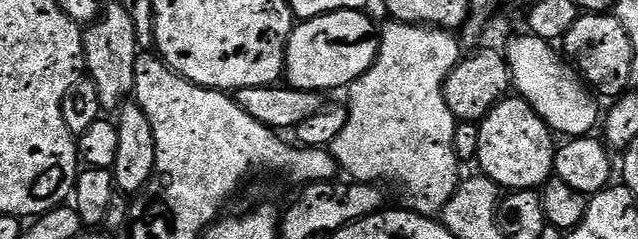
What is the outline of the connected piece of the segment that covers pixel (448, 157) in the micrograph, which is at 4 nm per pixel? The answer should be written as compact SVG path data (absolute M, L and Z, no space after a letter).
M388 22L383 24L381 28L381 35L379 38L379 53L373 62L373 66L357 79L351 85L348 85L346 94L349 100L345 102L347 111L346 124L343 130L337 134L337 138L329 145L329 151L335 159L336 165L343 171L343 169L350 175L348 176L356 183L380 183L384 182L399 182L401 192L406 202L404 204L408 211L419 213L422 216L436 217L442 213L446 202L456 192L457 186L461 181L461 161L456 154L455 147L453 146L453 137L456 133L457 121L452 111L449 110L448 103L445 102L443 83L447 80L447 76L459 64L461 59L461 51L459 52L459 44L461 40L454 31L432 26L424 26L421 23L408 24L398 22Z

